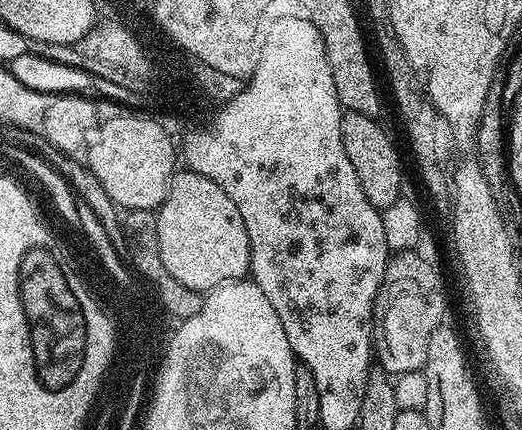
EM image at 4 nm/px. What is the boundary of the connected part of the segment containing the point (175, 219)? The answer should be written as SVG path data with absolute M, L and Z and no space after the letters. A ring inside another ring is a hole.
M189 168L179 169L172 176L166 198L158 207L156 217L160 260L164 260L164 268L168 268L168 272L172 272L180 284L199 292L209 292L222 282L236 282L249 275L250 241L248 228L244 228L244 220L240 217L240 208L236 208L224 188L220 188L220 184L212 184L208 176L200 176Z

